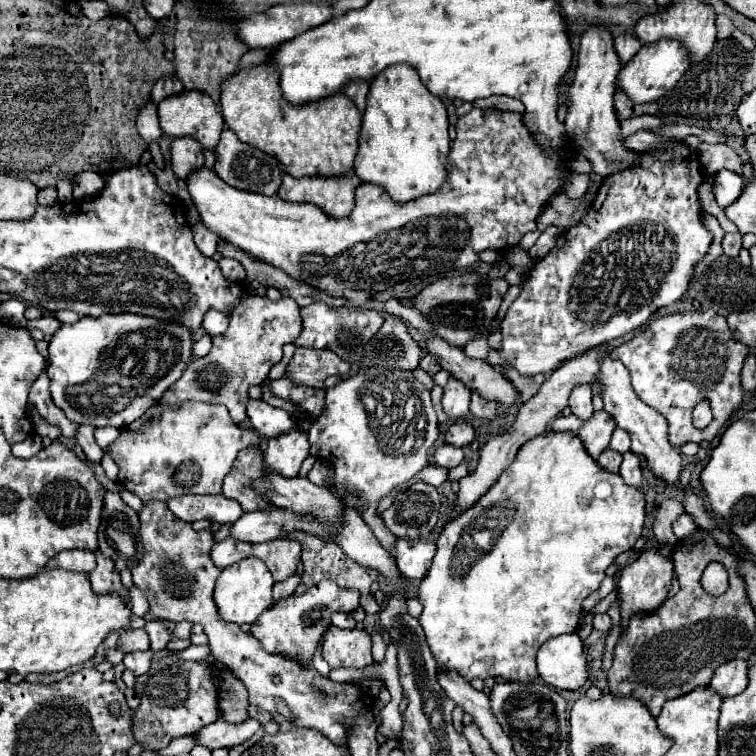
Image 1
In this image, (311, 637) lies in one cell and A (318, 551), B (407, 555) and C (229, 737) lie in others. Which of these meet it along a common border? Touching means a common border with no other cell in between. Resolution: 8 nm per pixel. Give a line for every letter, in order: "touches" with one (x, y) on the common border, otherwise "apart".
A: touches (336, 584)
B: apart
C: apart

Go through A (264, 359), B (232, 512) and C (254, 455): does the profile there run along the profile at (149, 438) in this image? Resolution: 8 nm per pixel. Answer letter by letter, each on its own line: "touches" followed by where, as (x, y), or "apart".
A: touches (204, 402)
B: touches (194, 494)
C: touches (234, 463)

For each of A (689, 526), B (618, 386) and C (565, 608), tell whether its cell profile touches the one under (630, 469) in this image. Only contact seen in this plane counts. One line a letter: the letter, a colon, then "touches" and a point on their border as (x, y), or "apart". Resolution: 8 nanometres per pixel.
A: apart
B: touches (638, 455)
C: touches (627, 484)

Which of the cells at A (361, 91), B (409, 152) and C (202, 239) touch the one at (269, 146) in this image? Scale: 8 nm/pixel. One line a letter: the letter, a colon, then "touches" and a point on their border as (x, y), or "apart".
A: touches (352, 102)
B: touches (358, 143)
C: apart

